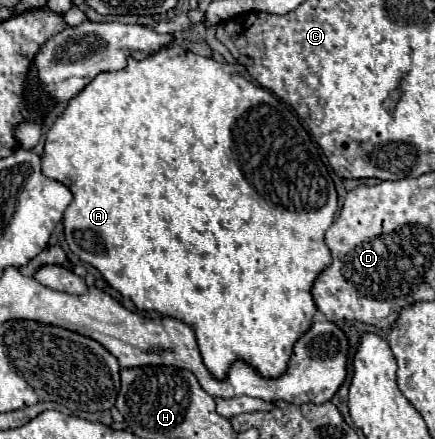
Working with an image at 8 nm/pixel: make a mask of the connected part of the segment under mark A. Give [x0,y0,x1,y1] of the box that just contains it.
[41,41,337,379]

